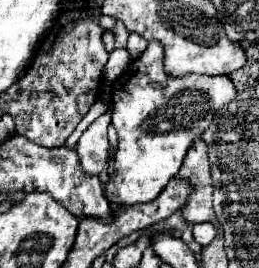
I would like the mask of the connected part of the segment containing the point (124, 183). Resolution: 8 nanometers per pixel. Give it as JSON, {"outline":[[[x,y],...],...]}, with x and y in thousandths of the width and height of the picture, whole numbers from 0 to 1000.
{"outline":[[[610,153],[571,160],[571,183],[548,198],[541,220],[510,228],[494,257],[432,310],[432,466],[456,489],[456,549],[440,578],[440,646],[425,653],[402,728],[440,765],[525,765],[525,757],[571,757],[610,735],[610,720],[641,698],[656,668],[687,646],[734,541],[757,511],[772,511],[811,451],[826,444],[834,414],[880,392],[911,347],[903,317],[873,280],[842,287],[795,287],[795,280],[703,280],[703,287],[656,287],[633,272],[633,190]]]}

